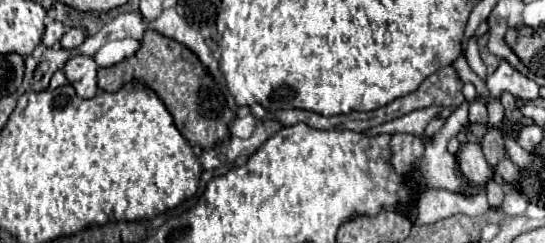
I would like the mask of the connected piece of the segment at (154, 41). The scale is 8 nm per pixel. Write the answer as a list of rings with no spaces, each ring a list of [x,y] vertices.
[[[147,31],[141,41],[141,49],[135,53],[135,57],[129,57],[119,65],[99,69],[99,89],[107,93],[119,91],[125,83],[139,79],[139,69],[141,83],[151,87],[165,101],[169,113],[175,119],[177,129],[189,141],[191,147],[211,149],[231,139],[229,127],[237,115],[233,109],[227,107],[227,101],[219,91],[219,85],[213,81],[211,73],[191,51],[167,37],[161,37],[161,33],[157,31]]]

